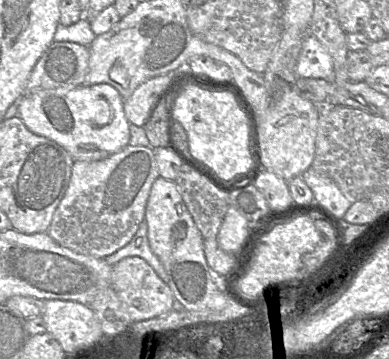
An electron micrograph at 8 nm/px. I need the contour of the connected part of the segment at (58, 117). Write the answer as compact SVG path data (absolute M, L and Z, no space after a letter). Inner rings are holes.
M100 83L42 89L24 94L17 103L19 118L32 133L61 145L74 161L97 161L129 145L130 122L125 116L123 102L114 87Z

